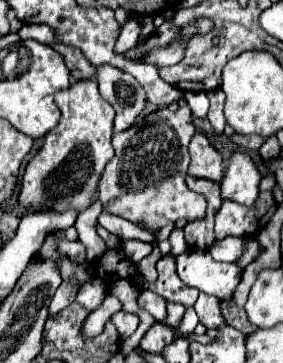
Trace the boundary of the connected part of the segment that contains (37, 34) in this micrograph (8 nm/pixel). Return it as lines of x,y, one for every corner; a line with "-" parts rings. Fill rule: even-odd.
24,24
18,34
20,34
22,40
32,38
32,40
38,40
38,42
48,44
48,46
60,42
58,36
56,36
56,32
50,26
46,26
46,24

